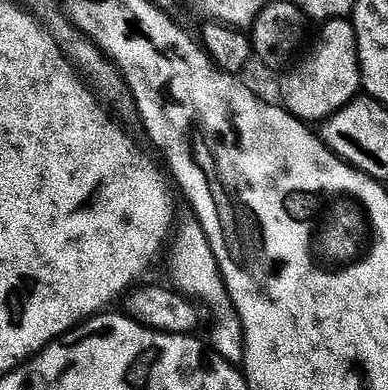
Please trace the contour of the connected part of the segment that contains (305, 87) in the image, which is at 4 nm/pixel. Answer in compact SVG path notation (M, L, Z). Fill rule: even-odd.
M343 17L333 22L323 22L321 27L322 32L319 33L314 48L306 56L303 54L297 60L298 67L291 66L291 71L280 82L281 106L303 121L325 121L360 95L358 38L351 29L351 20ZM342 31L346 31L346 39L338 39Z

